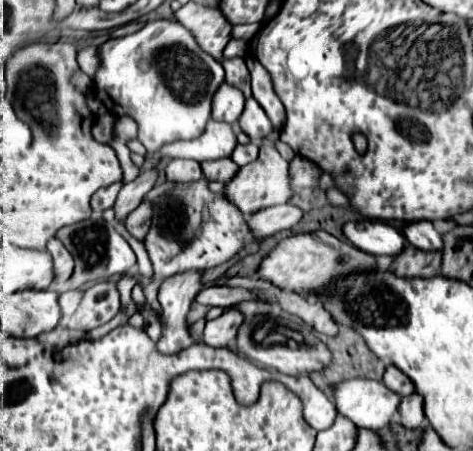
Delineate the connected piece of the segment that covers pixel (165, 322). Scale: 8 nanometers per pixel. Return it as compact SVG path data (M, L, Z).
M184 272L162 282L158 292L162 306L162 338L156 342L160 354L178 354L192 346L186 316L202 286L200 272Z

